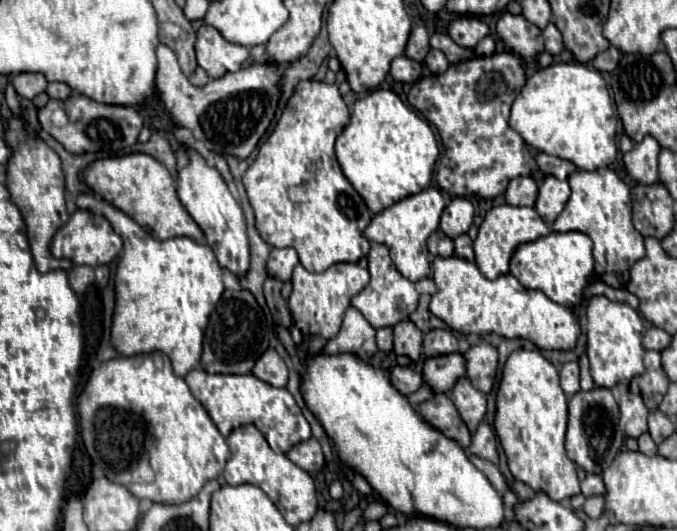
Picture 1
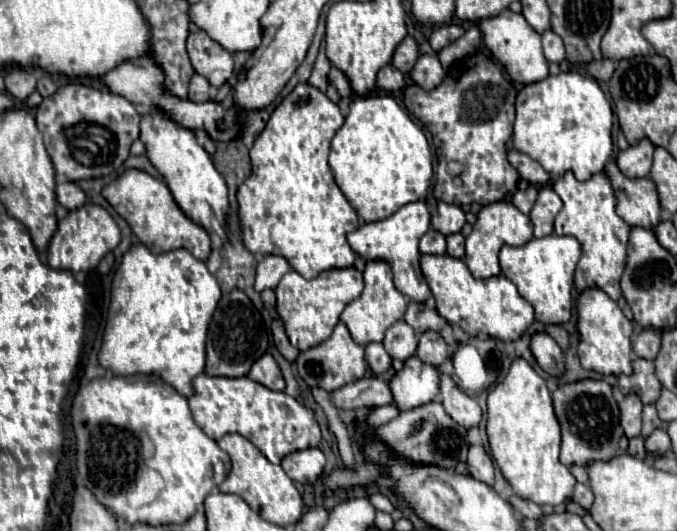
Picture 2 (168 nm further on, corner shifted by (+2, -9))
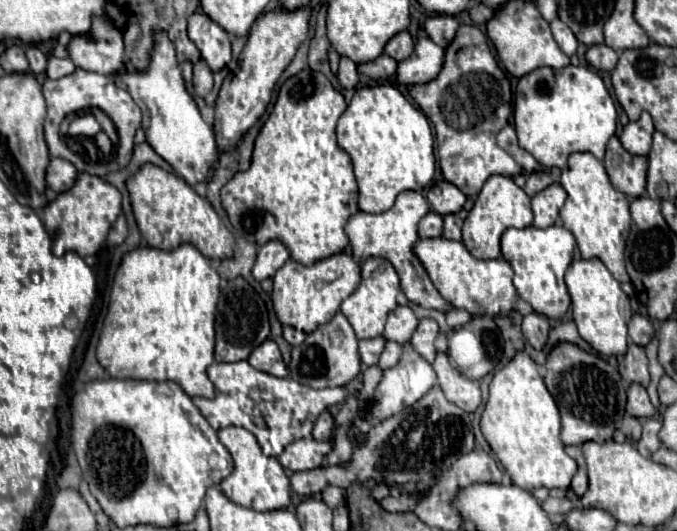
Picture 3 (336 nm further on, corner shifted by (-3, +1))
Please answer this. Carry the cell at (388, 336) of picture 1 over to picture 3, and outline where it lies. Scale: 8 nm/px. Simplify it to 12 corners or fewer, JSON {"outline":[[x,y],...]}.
{"outline":[[364,339],[358,343],[360,361],[376,365],[384,349],[384,339]]}

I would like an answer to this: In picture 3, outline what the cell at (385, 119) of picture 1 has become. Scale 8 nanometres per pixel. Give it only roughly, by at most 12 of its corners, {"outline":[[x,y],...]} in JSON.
{"outline":[[394,85],[358,89],[336,131],[358,207],[436,171],[430,123]]}

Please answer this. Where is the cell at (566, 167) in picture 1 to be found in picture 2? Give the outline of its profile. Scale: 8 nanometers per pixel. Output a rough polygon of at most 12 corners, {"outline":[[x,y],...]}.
{"outline":[[519,151],[507,153],[511,165],[531,185],[547,185],[551,175]]}

